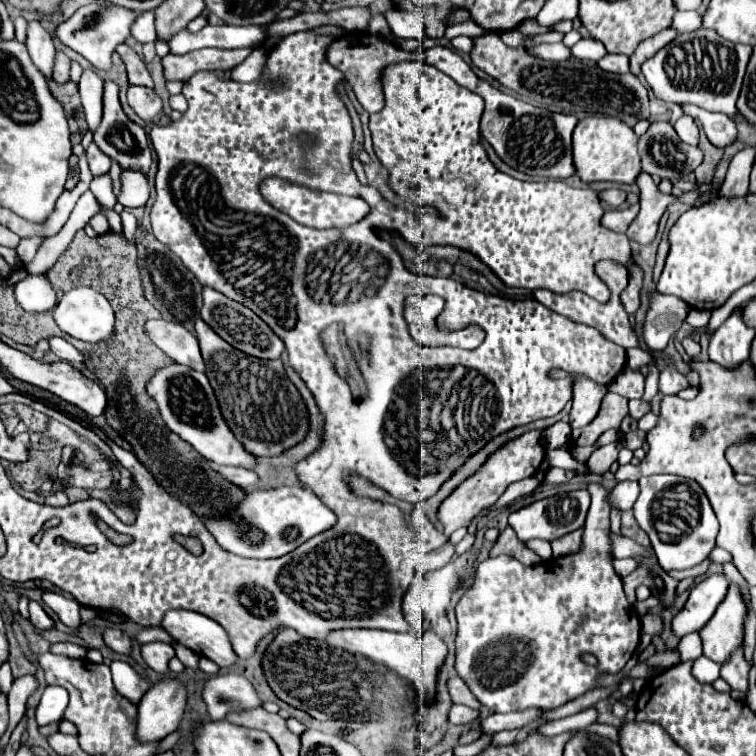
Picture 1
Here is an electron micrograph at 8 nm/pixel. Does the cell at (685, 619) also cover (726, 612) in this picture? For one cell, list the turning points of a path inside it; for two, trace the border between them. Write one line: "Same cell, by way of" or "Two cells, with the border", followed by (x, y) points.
Two cells, with the border (698, 632), (701, 632), (701, 629), (705, 628), (707, 621), (713, 617), (717, 607), (721, 604), (722, 598), (725, 598), (726, 593)

